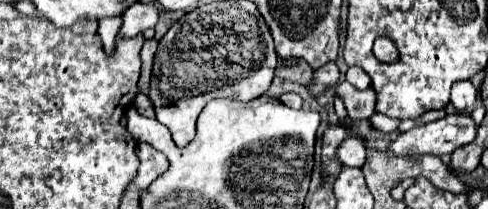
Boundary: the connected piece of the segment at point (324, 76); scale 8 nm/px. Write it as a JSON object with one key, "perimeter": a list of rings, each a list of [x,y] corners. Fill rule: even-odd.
{"perimeter":[[[331,61],[325,67],[315,71],[315,83],[309,87],[313,95],[317,95],[317,91],[323,91],[323,83],[337,83],[339,81],[339,69],[337,65]]]}

